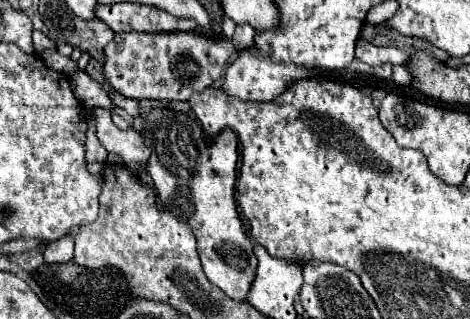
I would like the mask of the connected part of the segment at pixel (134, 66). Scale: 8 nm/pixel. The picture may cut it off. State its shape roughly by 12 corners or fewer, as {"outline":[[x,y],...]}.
{"outline":[[256,29],[232,39],[118,33],[106,81],[130,99],[204,91]]}

